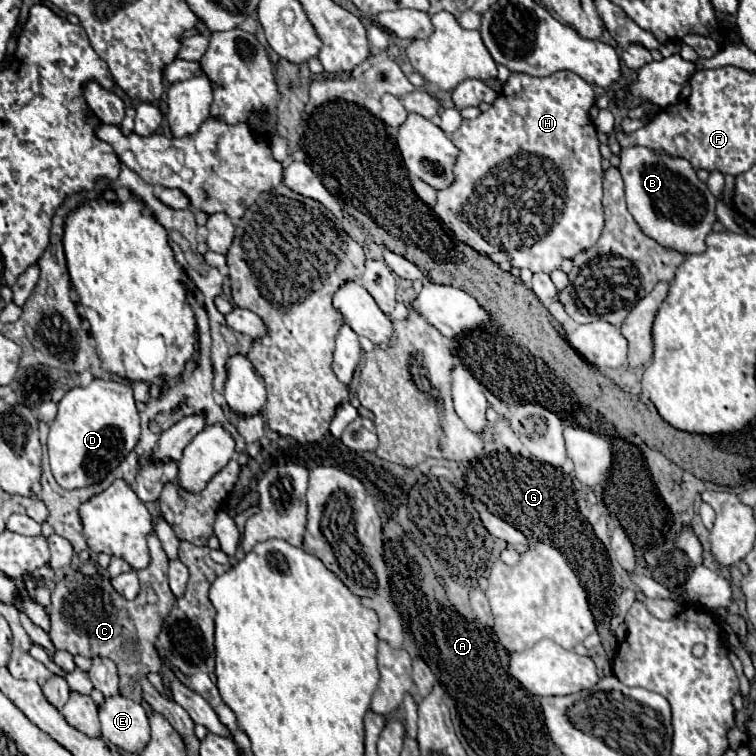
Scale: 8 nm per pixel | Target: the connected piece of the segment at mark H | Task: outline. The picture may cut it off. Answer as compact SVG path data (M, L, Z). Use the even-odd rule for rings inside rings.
M557 71L549 77L531 77L525 73L511 73L507 83L503 85L501 95L495 99L495 103L491 105L489 111L481 113L475 119L465 119L463 125L449 135L449 139L453 141L455 147L459 147L459 157L457 163L453 167L455 173L455 181L451 187L443 189L437 193L437 205L435 205L435 213L441 217L441 221L455 233L455 237L459 241L463 241L465 245L473 247L475 251L479 251L481 255L487 255L491 261L495 263L511 263L511 267L515 269L529 269L533 273L551 273L555 269L561 267L563 259L571 259L575 257L579 251L585 251L589 247L593 247L603 231L603 207L601 207L601 197L603 197L603 169L601 169L601 153L599 153L599 139L597 139L597 129L589 117L589 109L595 103L595 93L593 87L583 81L579 75L571 73L571 71Z

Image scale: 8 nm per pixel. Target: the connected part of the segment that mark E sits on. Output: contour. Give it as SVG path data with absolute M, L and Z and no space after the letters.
M121 695L105 699L99 707L101 737L127 753L141 753L149 743L149 721L145 709Z

